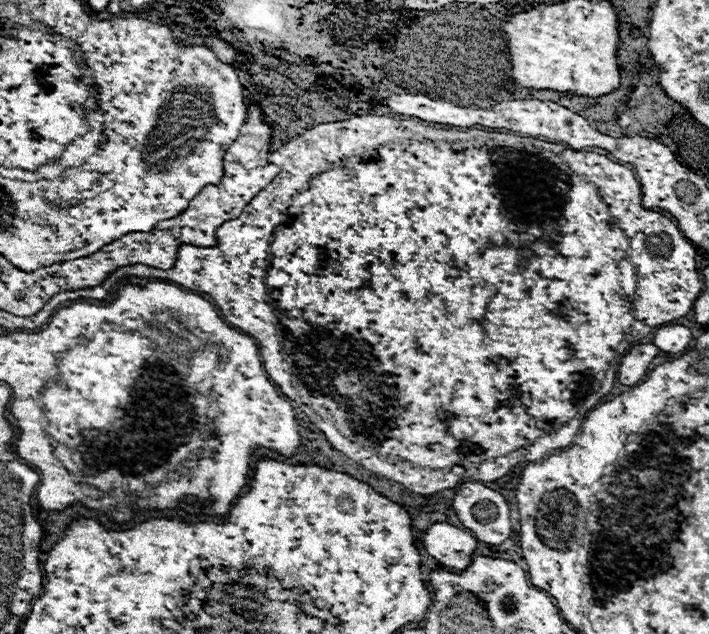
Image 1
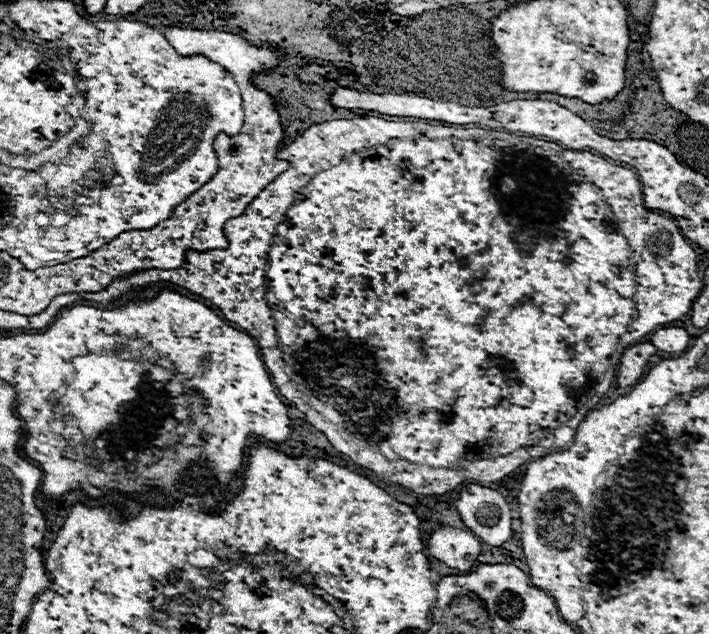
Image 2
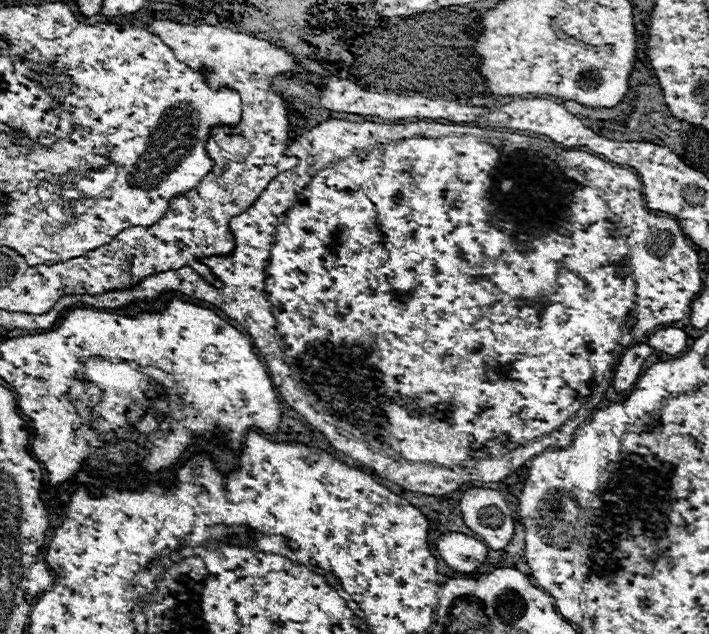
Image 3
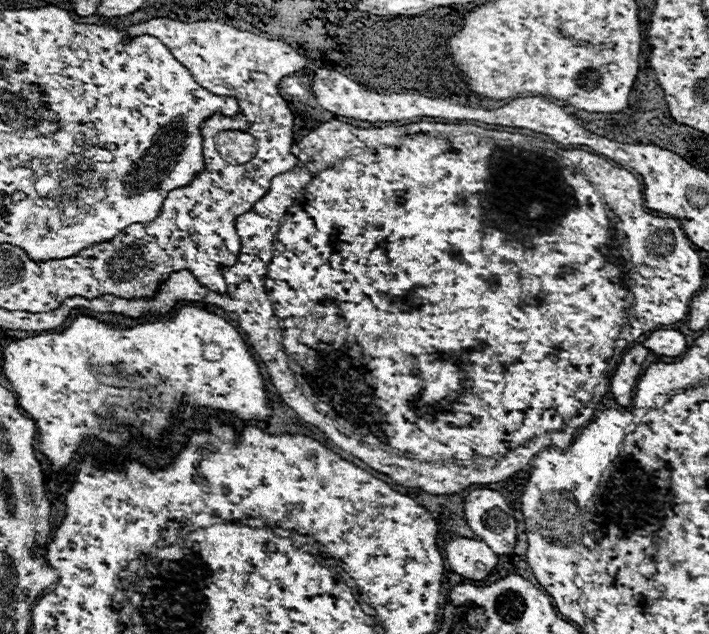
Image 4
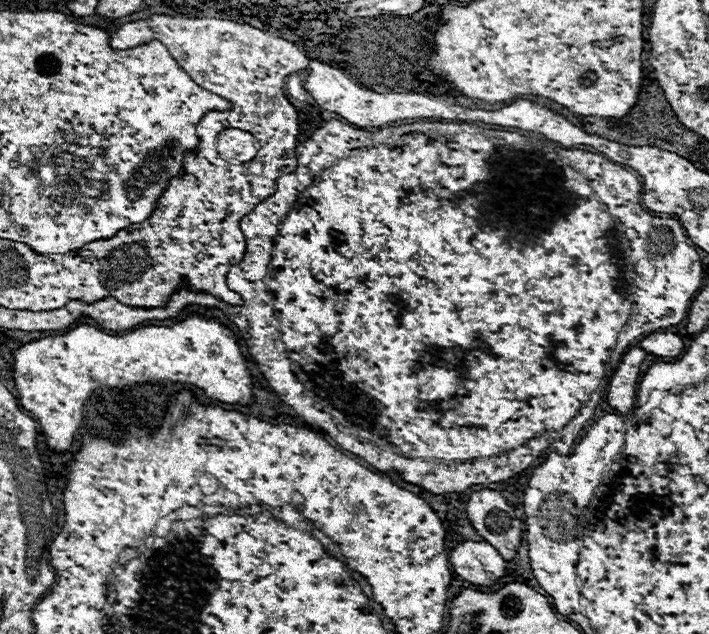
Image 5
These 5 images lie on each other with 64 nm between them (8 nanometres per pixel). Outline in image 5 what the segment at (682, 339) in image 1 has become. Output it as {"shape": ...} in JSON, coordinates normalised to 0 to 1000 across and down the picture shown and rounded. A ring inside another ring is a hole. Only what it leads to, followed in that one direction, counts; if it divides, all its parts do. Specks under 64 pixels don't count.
{"shape":[[[922,524],[922,527],[911,530],[900,546],[906,552],[911,552],[914,558],[942,562],[942,565],[959,562],[965,555],[962,533],[956,527],[948,527],[948,524]]]}

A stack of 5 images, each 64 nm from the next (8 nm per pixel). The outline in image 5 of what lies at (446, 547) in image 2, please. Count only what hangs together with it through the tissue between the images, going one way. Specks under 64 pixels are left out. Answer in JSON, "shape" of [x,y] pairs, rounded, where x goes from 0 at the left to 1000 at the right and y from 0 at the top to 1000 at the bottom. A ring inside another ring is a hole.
{"shape":[[[652,855],[635,868],[632,880],[635,880],[638,899],[646,909],[674,924],[694,924],[711,905],[711,880],[685,855]]]}

